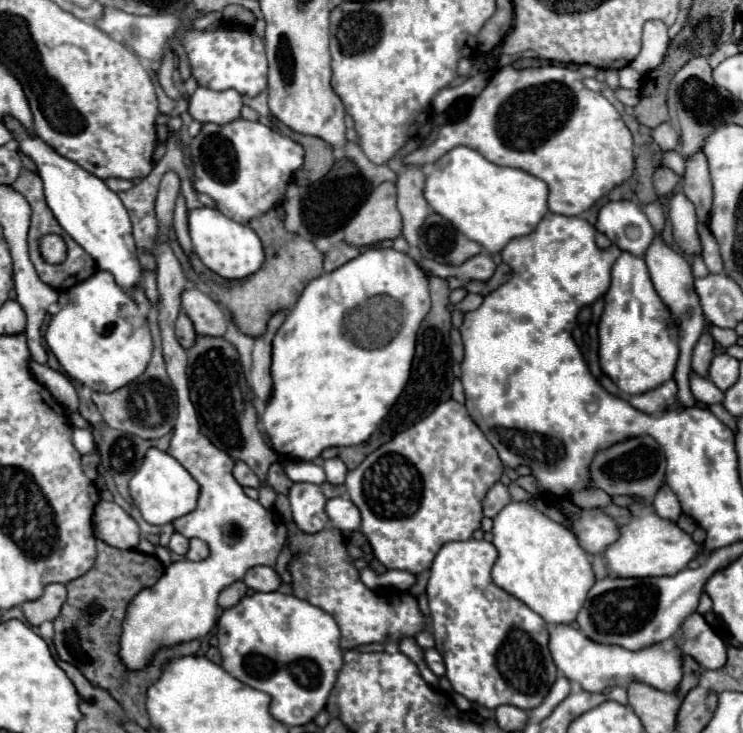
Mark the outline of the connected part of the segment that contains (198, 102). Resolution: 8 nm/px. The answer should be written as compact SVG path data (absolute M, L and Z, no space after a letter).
M199 86L195 94L189 98L189 114L201 124L229 124L239 118L243 106L243 98L235 90L215 92Z

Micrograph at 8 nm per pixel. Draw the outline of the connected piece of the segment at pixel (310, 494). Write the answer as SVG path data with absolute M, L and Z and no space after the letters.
M293 484L289 490L289 502L293 520L301 532L317 534L329 526L329 516L325 514L327 498L317 484Z

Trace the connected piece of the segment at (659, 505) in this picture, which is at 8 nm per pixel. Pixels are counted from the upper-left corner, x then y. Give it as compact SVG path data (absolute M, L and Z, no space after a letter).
M663 484L663 488L657 492L655 500L653 500L653 508L657 512L657 516L669 520L669 522L677 522L681 516L681 506L677 496L671 492L671 488L667 484Z

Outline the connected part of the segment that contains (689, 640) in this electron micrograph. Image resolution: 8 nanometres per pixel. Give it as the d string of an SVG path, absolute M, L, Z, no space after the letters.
M693 612L683 622L683 636L677 640L677 646L705 670L719 670L727 662L727 646L699 612Z

